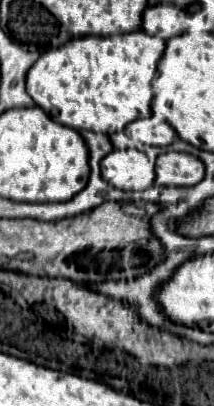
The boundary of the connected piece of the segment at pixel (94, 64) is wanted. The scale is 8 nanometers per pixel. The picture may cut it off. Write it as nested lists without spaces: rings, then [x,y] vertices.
[[[145,31],[109,35],[109,37],[79,37],[53,51],[43,53],[27,73],[27,91],[33,101],[43,107],[43,111],[57,123],[67,125],[77,131],[95,131],[95,133],[117,133],[123,131],[127,123],[139,117],[151,115],[153,87],[151,79],[157,71],[157,63],[163,57],[165,41],[151,37]]]

